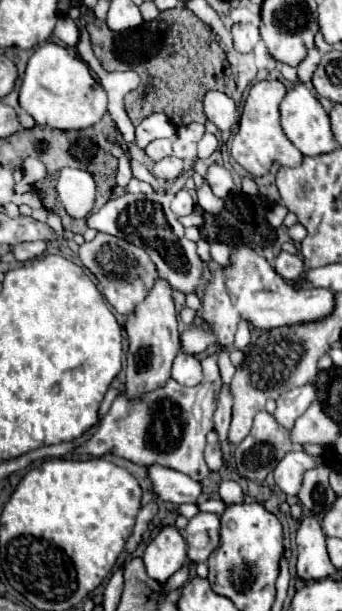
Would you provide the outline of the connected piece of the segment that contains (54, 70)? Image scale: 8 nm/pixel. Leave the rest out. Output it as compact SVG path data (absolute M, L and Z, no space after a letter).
M45 43L35 49L27 63L19 89L19 105L35 119L37 125L49 125L63 131L85 129L95 125L105 115L107 93L79 55L57 43Z

